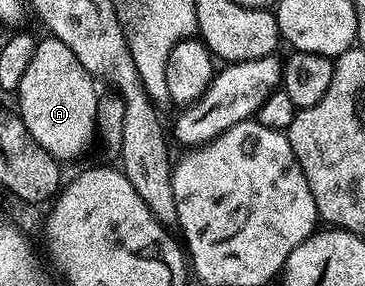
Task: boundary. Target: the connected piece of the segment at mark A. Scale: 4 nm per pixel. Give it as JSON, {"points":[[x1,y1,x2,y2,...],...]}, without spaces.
{"points":[[53,37,45,38,38,39,32,65,28,65,18,86,17,110,28,133,36,137,38,144,48,149,48,153,52,153,55,159,65,161,84,154,90,142,95,142,100,87,63,41]]}

